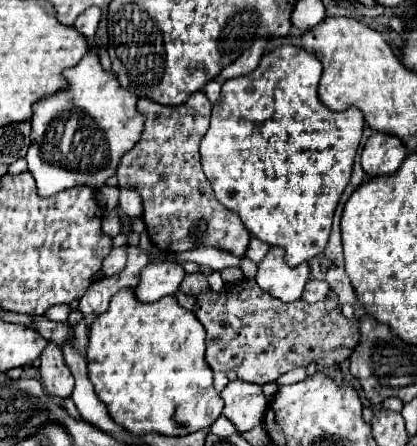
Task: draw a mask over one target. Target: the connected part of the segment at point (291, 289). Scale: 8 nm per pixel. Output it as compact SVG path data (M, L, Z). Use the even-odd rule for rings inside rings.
M271 247L269 255L259 263L259 271L255 275L257 285L281 299L283 303L299 301L303 297L303 289L311 279L309 263L301 263L297 267L289 267L285 263L285 253L281 247Z

